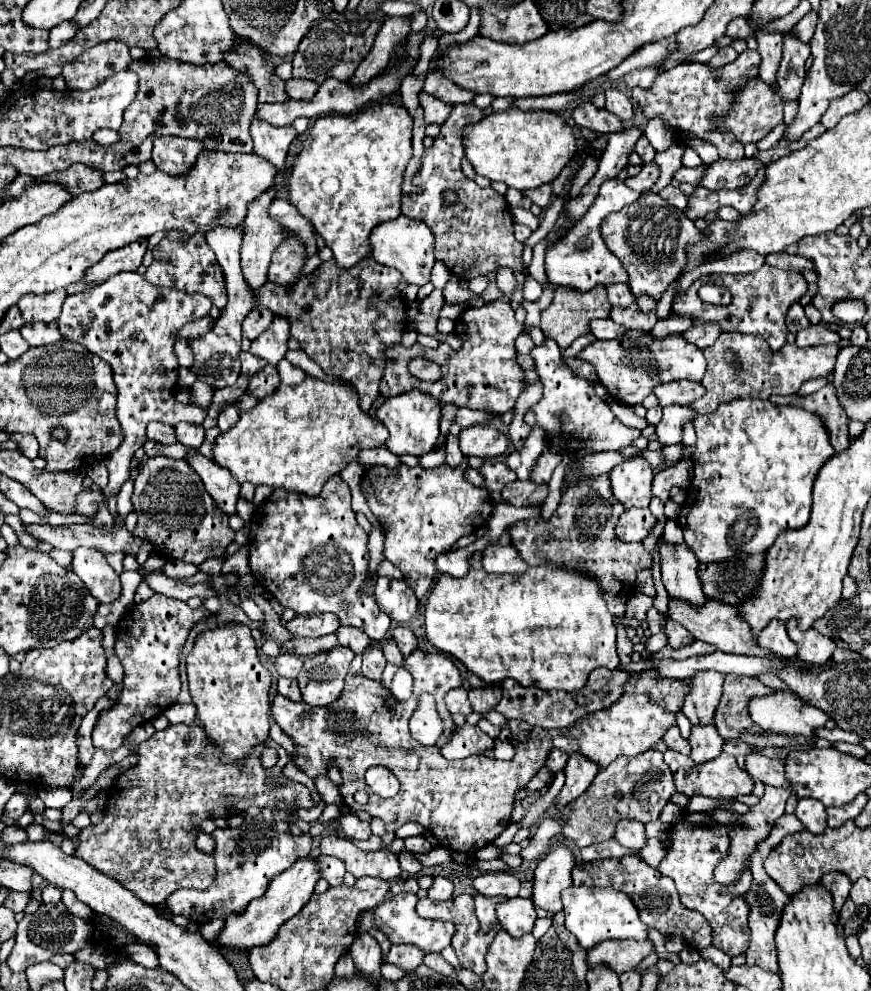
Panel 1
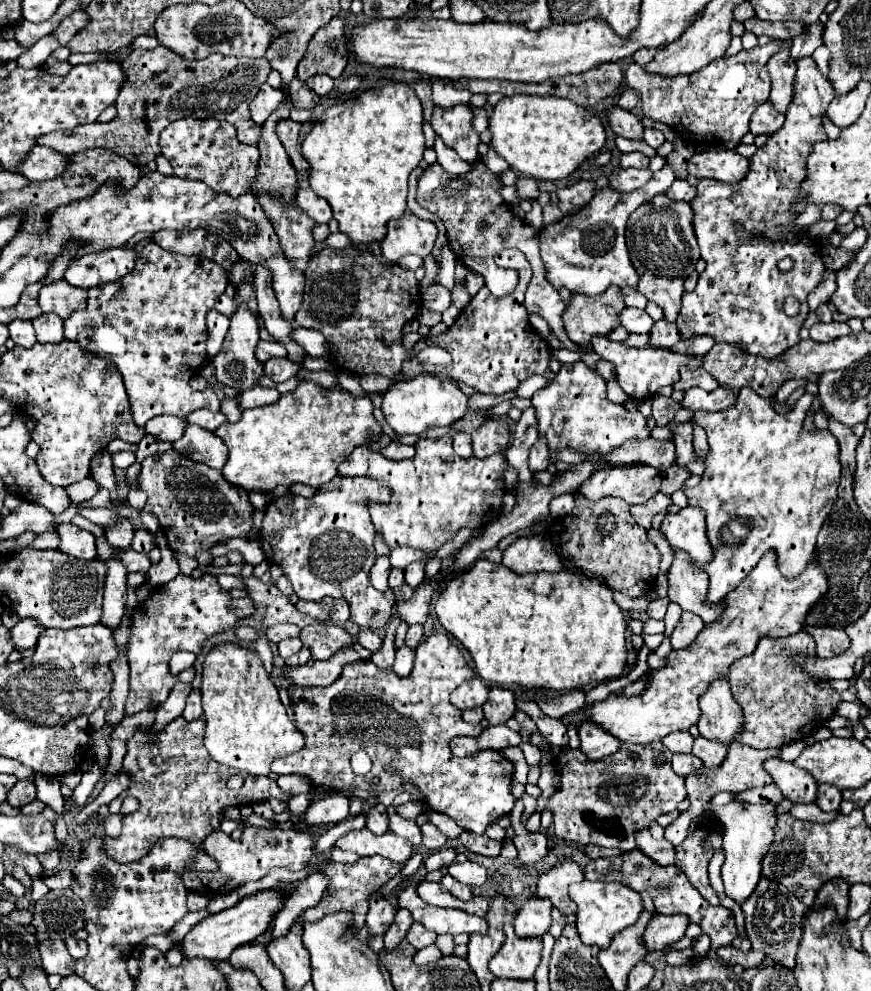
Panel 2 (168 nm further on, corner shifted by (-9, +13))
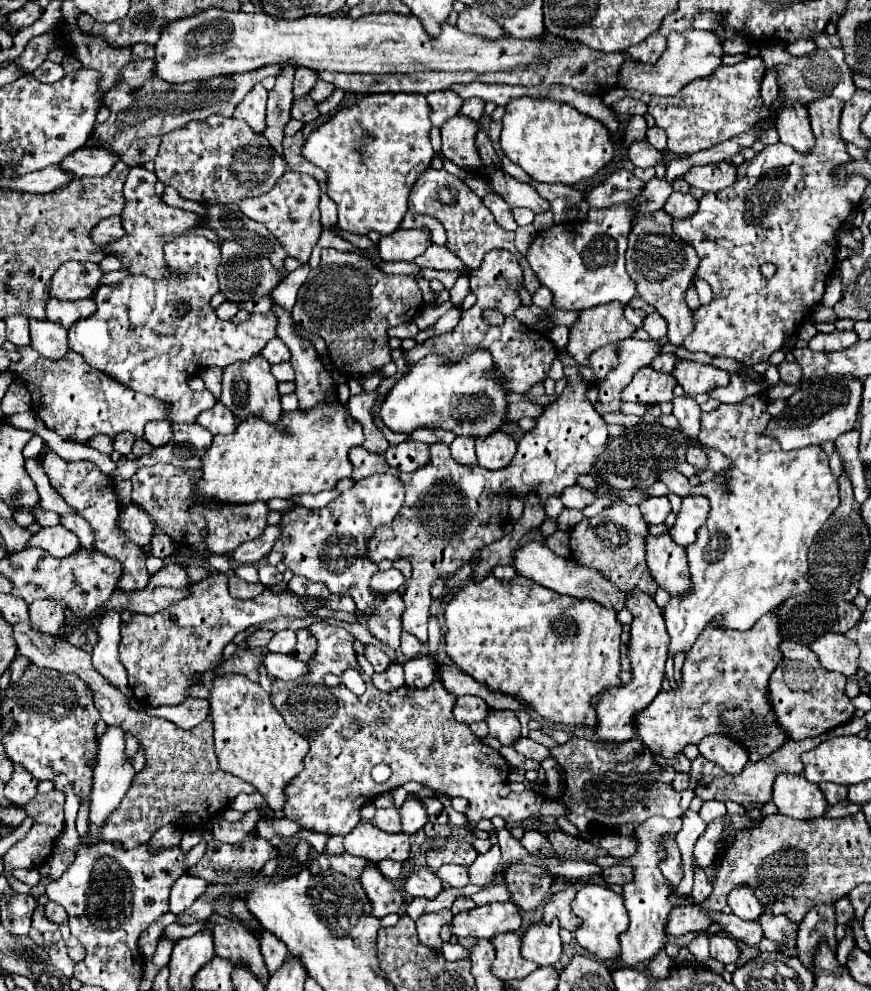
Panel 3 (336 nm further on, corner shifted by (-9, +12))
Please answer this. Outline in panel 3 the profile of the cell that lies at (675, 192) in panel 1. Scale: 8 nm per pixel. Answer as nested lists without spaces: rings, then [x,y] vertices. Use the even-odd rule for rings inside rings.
[[[673,192],[663,210],[665,210],[673,220],[681,220],[681,218],[687,218],[687,216],[695,214],[695,212],[697,212],[697,206],[699,206],[699,202],[697,202],[691,194]]]

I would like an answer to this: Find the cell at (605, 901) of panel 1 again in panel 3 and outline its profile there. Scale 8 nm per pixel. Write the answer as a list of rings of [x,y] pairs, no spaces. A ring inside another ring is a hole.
[[[587,884],[577,892],[571,908],[573,908],[573,914],[577,914],[583,920],[579,930],[575,932],[579,946],[585,948],[589,954],[593,954],[597,960],[603,960],[603,962],[617,958],[621,954],[619,934],[625,932],[627,926],[629,926],[629,916],[627,916],[627,910],[623,906],[623,896],[613,892],[611,888]]]

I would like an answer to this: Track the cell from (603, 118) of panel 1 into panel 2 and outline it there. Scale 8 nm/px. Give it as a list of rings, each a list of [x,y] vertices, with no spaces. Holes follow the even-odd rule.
[[[611,107],[611,109],[607,109],[605,115],[607,115],[611,129],[617,135],[623,135],[627,139],[641,139],[643,137],[643,123],[631,111],[625,111],[621,107]]]

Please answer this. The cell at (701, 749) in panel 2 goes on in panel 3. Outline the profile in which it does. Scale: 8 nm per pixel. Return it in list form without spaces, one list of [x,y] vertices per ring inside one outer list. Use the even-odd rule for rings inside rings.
[[[697,756],[697,760],[691,764],[691,776],[723,776],[723,770],[719,770],[717,766],[711,766],[711,762],[707,762],[703,756]]]

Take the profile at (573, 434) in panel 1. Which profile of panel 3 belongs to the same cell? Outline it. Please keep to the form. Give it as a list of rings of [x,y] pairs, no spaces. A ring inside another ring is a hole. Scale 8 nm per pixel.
[[[581,376],[569,380],[559,400],[547,406],[543,418],[537,420],[535,430],[523,436],[513,462],[503,470],[461,466],[451,458],[449,446],[443,444],[431,446],[429,466],[411,474],[391,470],[391,466],[387,466],[385,456],[381,454],[367,452],[361,446],[351,450],[349,460],[353,464],[355,480],[359,480],[359,474],[391,472],[397,474],[405,484],[405,500],[395,522],[375,532],[375,538],[369,542],[367,558],[371,558],[371,562],[375,564],[381,560],[399,560],[399,558],[411,562],[413,574],[405,584],[407,592],[403,596],[405,602],[403,630],[415,634],[421,640],[421,644],[427,642],[431,584],[439,576],[453,576],[463,564],[467,564],[473,558],[477,550],[503,536],[503,522],[505,524],[509,522],[509,500],[519,498],[525,502],[527,496],[537,494],[537,498],[545,504],[551,496],[559,496],[563,488],[575,486],[581,474],[589,474],[597,460],[597,454],[603,452],[603,448],[607,448],[611,438],[623,436],[625,428],[603,422],[601,416],[595,412],[593,404],[585,398],[589,386],[591,384],[585,382]],[[541,476],[543,476],[543,492],[541,492]],[[421,502],[423,510],[429,512],[425,520],[421,520],[419,516]],[[441,510],[447,510],[447,516],[443,516]]]

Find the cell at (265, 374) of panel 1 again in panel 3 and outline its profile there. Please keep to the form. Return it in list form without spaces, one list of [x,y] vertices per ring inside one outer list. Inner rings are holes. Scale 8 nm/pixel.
[[[279,362],[279,364],[271,366],[271,372],[273,372],[273,376],[279,382],[285,382],[285,380],[293,380],[295,378],[295,370],[293,370],[291,362]]]

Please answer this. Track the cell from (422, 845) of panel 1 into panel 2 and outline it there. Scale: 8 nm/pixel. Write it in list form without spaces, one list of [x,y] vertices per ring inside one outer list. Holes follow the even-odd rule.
[[[429,821],[421,825],[421,833],[423,833],[423,845],[429,851],[437,851],[437,849],[441,849],[447,843],[447,837],[435,825],[431,825]]]

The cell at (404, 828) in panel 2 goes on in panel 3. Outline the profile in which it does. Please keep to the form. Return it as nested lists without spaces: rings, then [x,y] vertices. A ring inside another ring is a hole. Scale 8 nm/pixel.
[[[415,794],[407,796],[405,804],[399,808],[399,814],[401,814],[401,822],[403,822],[403,834],[407,834],[407,836],[419,832],[427,824],[425,806],[423,806],[421,798]]]

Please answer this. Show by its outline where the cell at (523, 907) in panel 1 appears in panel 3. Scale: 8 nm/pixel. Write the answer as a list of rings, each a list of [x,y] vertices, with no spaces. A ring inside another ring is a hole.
[[[559,922],[555,924],[533,924],[523,934],[521,956],[537,966],[557,964],[561,958],[561,938],[559,938]]]

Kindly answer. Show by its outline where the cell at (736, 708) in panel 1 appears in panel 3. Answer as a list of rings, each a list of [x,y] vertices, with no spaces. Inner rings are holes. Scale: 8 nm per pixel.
[[[781,642],[783,662],[777,666],[777,670],[771,674],[769,682],[769,698],[777,716],[777,722],[791,734],[793,740],[805,740],[819,736],[833,726],[847,724],[853,714],[855,706],[851,704],[849,696],[845,694],[847,678],[841,674],[823,670],[819,660],[815,658],[813,650],[803,644],[795,642]]]

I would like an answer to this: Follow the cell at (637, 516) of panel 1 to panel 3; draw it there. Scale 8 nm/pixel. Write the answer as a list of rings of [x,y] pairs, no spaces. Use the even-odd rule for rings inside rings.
[[[659,496],[659,498],[651,498],[647,502],[643,502],[641,508],[641,514],[645,518],[645,522],[649,524],[663,524],[667,514],[671,512],[671,504],[665,496]]]

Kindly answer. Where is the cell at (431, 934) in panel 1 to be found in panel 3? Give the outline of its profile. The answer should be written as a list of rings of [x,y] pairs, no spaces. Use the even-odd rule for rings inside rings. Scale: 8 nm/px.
[[[493,902],[457,914],[451,920],[451,932],[455,936],[471,938],[495,938],[497,934],[517,932],[521,928],[521,914],[513,902]]]

